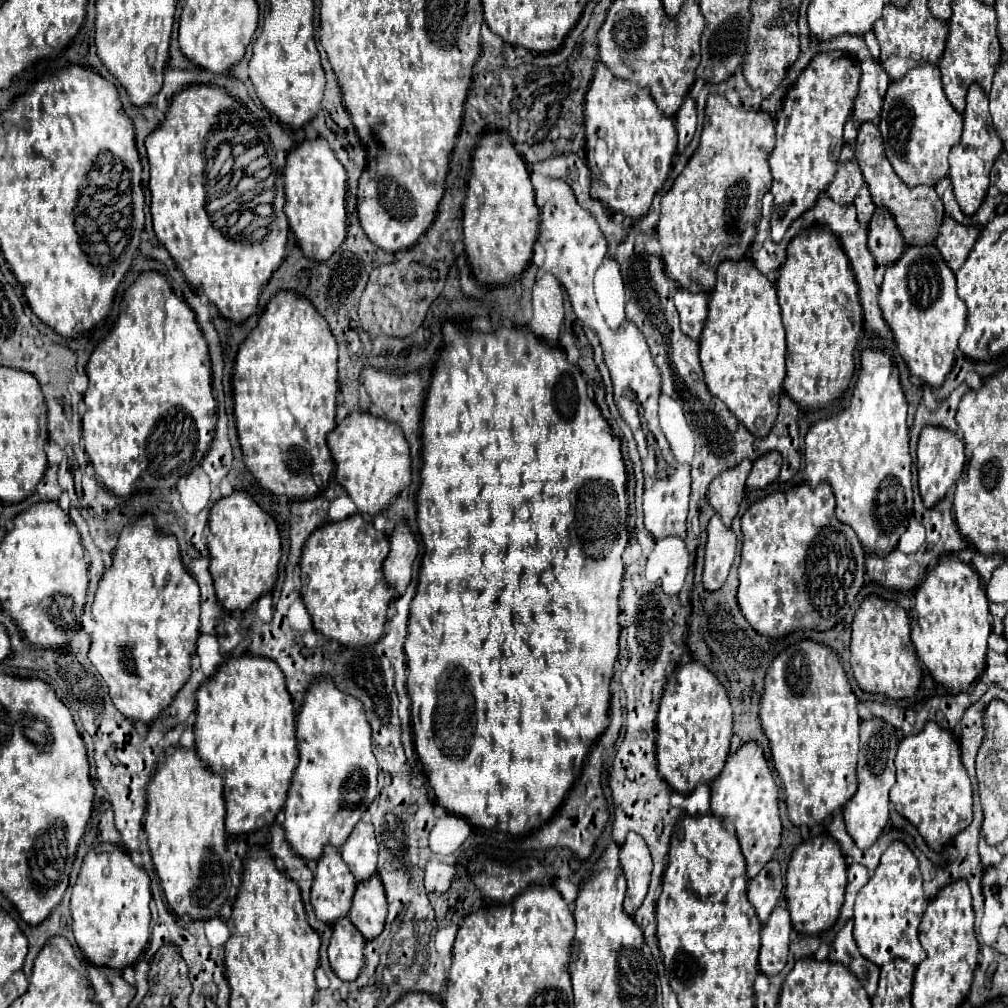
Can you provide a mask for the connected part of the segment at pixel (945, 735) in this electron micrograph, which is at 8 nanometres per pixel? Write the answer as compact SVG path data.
M927 723L925 729L913 737L905 737L899 743L897 757L897 781L889 791L889 799L895 809L917 827L925 843L941 851L955 839L957 833L971 823L971 781L967 769L961 763L961 749L951 731L941 729L937 723Z

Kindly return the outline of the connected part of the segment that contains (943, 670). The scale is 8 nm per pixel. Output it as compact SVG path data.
M953 555L941 559L915 593L915 607L911 611L911 641L917 659L947 691L965 693L985 671L989 633L989 599L975 569Z

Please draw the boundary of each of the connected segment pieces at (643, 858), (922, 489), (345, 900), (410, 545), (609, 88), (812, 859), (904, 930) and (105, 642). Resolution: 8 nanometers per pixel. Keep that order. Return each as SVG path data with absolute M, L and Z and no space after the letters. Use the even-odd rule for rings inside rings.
M637 833L627 835L627 839L619 851L619 867L623 869L625 879L627 879L627 895L625 895L623 909L625 909L625 913L633 915L635 909L641 907L641 903L647 895L649 877L651 877L651 869L653 869L647 843L643 841L641 835L637 835Z
M925 427L919 437L919 445L917 445L917 473L919 473L919 493L927 509L935 507L941 499L945 499L949 489L961 477L963 467L965 467L963 441L949 429Z
M325 847L317 863L315 881L311 889L311 905L319 921L333 925L337 919L347 917L353 901L357 881L341 859L341 851Z
M407 523L395 525L395 529L389 535L389 543L391 543L391 551L389 557L385 559L383 571L389 587L401 595L411 581L411 569L419 553L419 545Z
M599 63L593 75L593 81L589 85L589 91L585 95L585 153L587 153L587 165L591 169L591 197L603 203L609 211L621 213L623 217L637 223L641 217L649 213L655 193L663 187L671 171L671 163L677 153L675 121L659 113L653 97L649 97L649 89L641 89L641 87L635 87L631 81L621 81L613 77L613 73L609 73L609 69L605 69L605 65ZM643 103L647 105L651 103L651 121L649 121L649 111L647 111L647 121L641 119ZM597 139L605 139L609 145L609 165L605 169L599 169L593 159L593 147Z
M819 835L801 843L789 859L787 889L785 889L787 907L795 931L803 935L817 935L821 931L829 931L839 919L839 911L845 901L845 887L847 887L847 863L837 841L833 843L829 835Z
M895 841L889 845L873 877L855 899L855 941L865 959L879 967L893 959L907 959L917 967L925 959L925 949L921 947L917 933L927 907L921 883L915 855L903 843Z
M143 517L135 525L125 527L113 553L113 565L103 573L103 579L95 593L95 629L91 633L89 659L101 673L113 705L129 721L141 721L145 725L151 725L169 707L177 691L189 681L191 655L195 653L201 625L199 605L199 585L187 573L179 557L177 539L173 535L157 533L153 517Z

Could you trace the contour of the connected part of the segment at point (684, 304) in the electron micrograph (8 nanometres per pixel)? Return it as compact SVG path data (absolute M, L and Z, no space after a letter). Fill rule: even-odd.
M679 289L673 297L675 309L679 311L681 319L681 331L693 339L699 341L705 319L707 319L707 295L705 293L689 293L685 289Z

